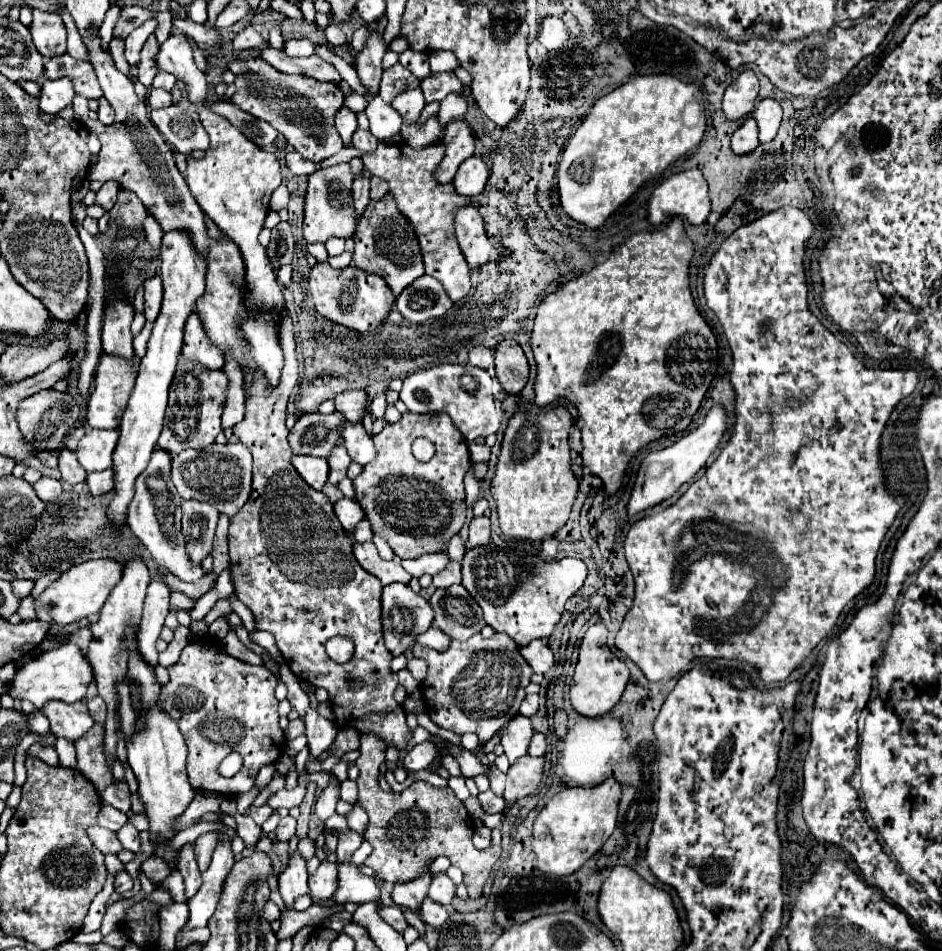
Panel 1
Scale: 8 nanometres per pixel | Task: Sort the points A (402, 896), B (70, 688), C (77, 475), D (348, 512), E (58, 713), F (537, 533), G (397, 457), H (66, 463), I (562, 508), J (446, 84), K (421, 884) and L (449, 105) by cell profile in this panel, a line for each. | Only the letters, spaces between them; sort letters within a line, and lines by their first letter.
A K
B
C H
D
E
F I
G
J
L

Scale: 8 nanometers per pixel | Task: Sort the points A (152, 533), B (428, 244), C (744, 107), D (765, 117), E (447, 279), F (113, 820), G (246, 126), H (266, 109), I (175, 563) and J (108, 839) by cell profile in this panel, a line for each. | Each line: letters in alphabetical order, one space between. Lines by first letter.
A I
B E
C
D
F
G
H
J

